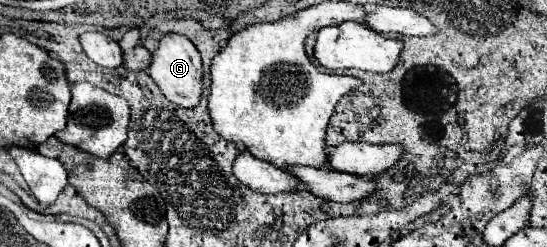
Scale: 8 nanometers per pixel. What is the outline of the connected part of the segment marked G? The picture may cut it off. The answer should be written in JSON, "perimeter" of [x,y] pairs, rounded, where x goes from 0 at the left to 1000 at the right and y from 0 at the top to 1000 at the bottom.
{"perimeter":[[[327,138],[298,146],[291,186],[280,211],[280,243],[276,243],[276,267],[269,275],[269,300],[302,381],[302,397],[320,413],[324,429],[356,437],[364,421],[367,364],[371,364],[371,251],[367,251],[364,202],[338,146],[327,146]]]}

